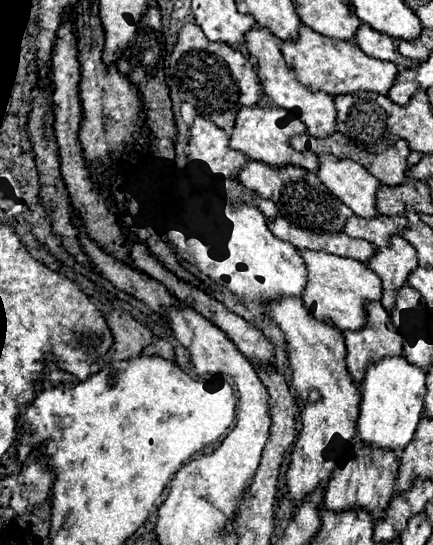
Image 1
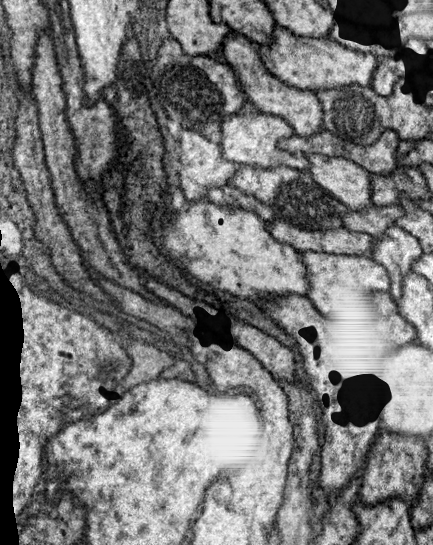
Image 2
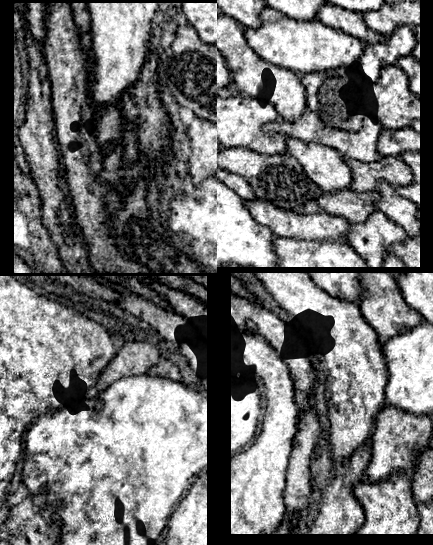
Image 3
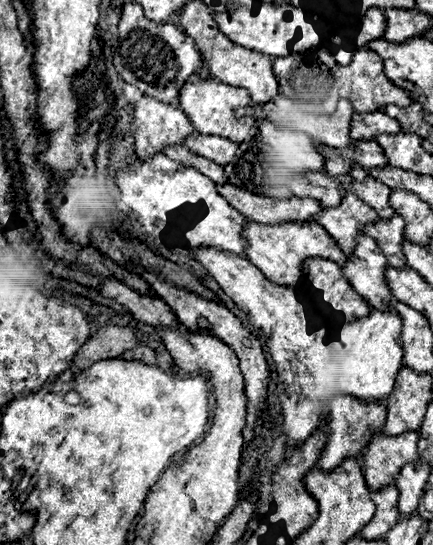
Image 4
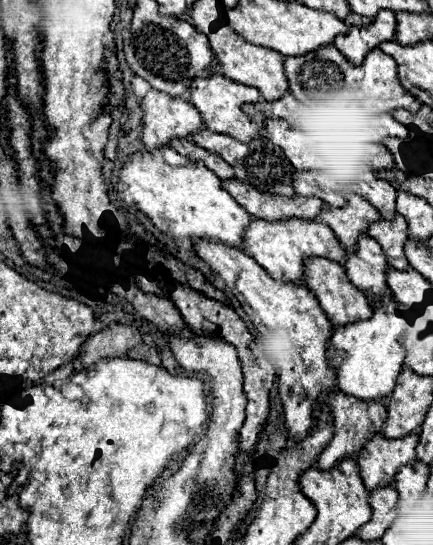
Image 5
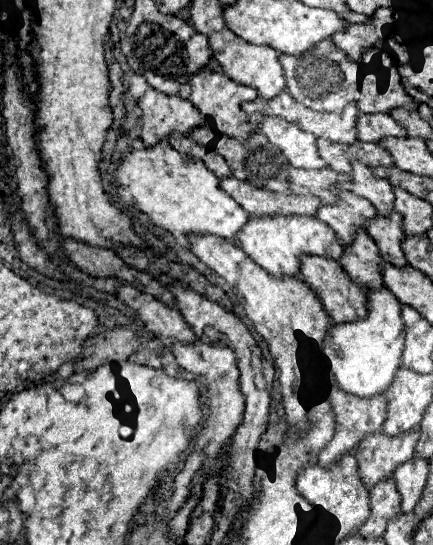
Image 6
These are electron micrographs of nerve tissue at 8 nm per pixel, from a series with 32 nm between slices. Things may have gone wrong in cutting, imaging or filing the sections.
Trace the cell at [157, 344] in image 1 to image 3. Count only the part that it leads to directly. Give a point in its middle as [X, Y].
[165, 368]

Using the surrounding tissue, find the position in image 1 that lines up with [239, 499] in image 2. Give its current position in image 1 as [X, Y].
[206, 487]

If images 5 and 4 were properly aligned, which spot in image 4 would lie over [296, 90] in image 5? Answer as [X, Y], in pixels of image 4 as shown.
[284, 89]

